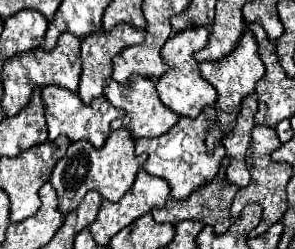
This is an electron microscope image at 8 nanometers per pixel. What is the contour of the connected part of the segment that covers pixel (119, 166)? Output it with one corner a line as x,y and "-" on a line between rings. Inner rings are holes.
126,129
112,131
102,149
94,149
86,141
72,143
66,155
56,163
52,177
50,177
50,183
58,195
60,213
62,215
72,213
88,191
98,191
102,199
108,199
108,201
120,201
122,195
132,187
144,159
146,155
134,153
134,141

